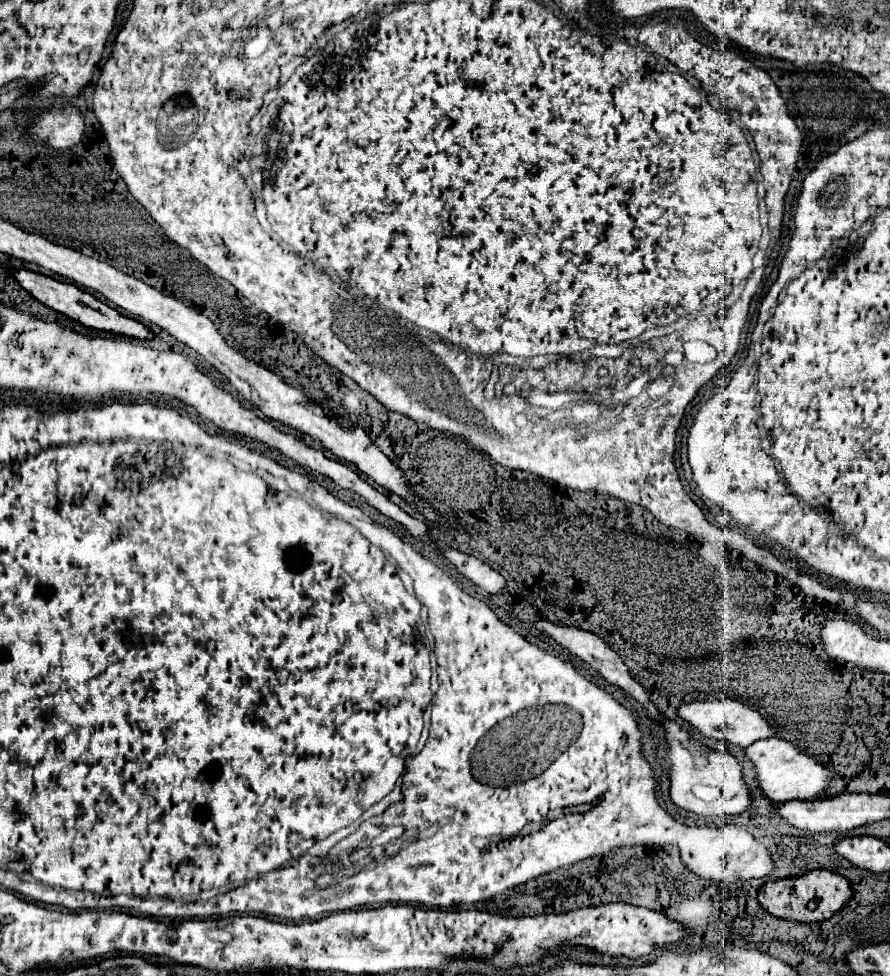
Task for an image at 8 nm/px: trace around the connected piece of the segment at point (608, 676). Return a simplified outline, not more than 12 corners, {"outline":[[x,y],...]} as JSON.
{"outline":[[548,620],[534,628],[554,638],[658,716],[644,688],[600,636]]}

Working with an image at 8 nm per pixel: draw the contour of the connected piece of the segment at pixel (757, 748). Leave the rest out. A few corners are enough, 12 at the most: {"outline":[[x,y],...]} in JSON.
{"outline":[[780,738],[744,750],[772,800],[826,796],[832,770]]}

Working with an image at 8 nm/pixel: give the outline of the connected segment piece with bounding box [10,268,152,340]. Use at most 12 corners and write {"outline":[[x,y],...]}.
{"outline":[[16,270],[36,300],[92,330],[150,340],[152,332],[76,284]]}

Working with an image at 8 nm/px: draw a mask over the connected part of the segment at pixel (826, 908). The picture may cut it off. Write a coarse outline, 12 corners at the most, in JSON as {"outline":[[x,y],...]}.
{"outline":[[830,870],[770,880],[760,906],[786,920],[830,918],[850,884]]}

